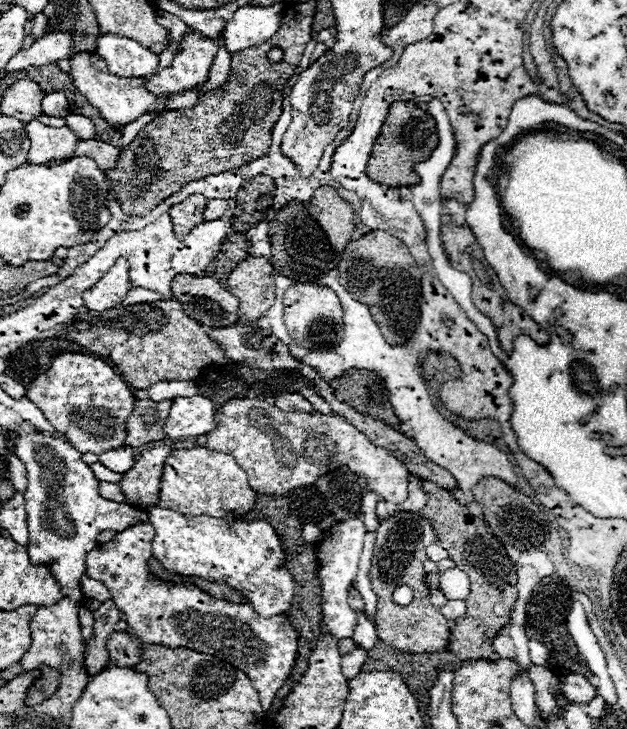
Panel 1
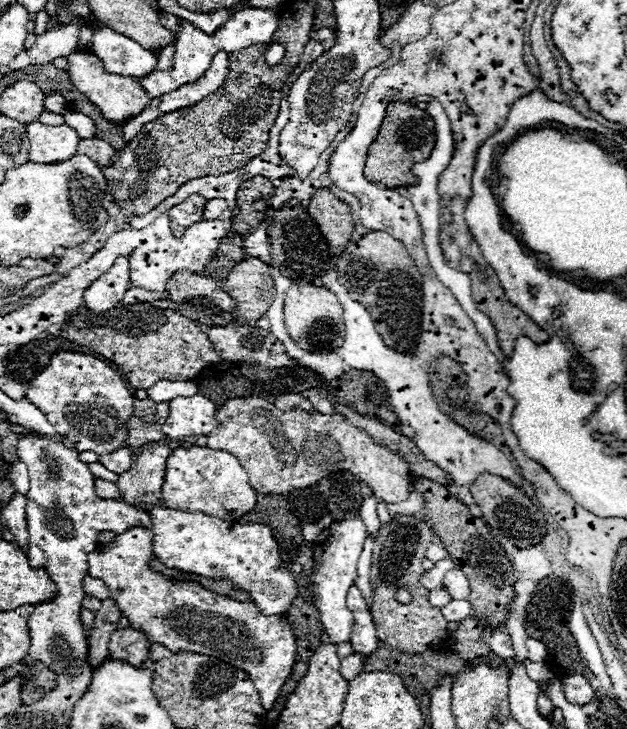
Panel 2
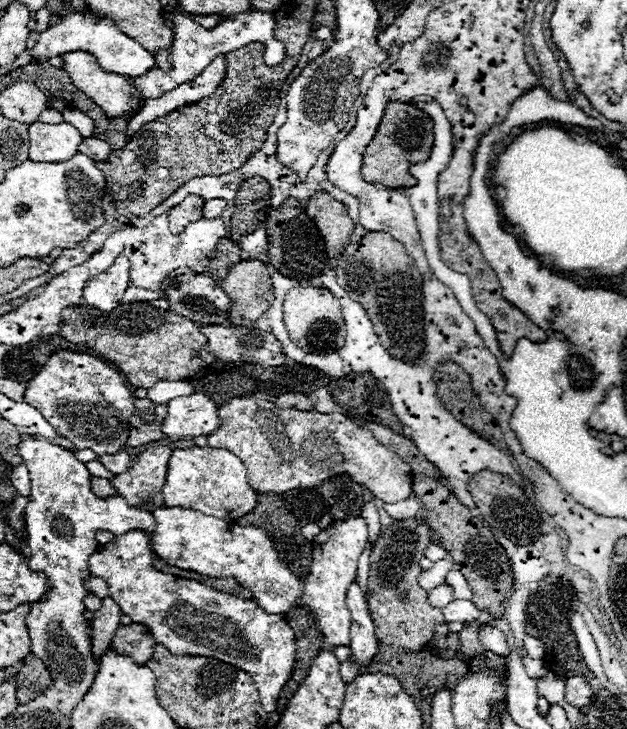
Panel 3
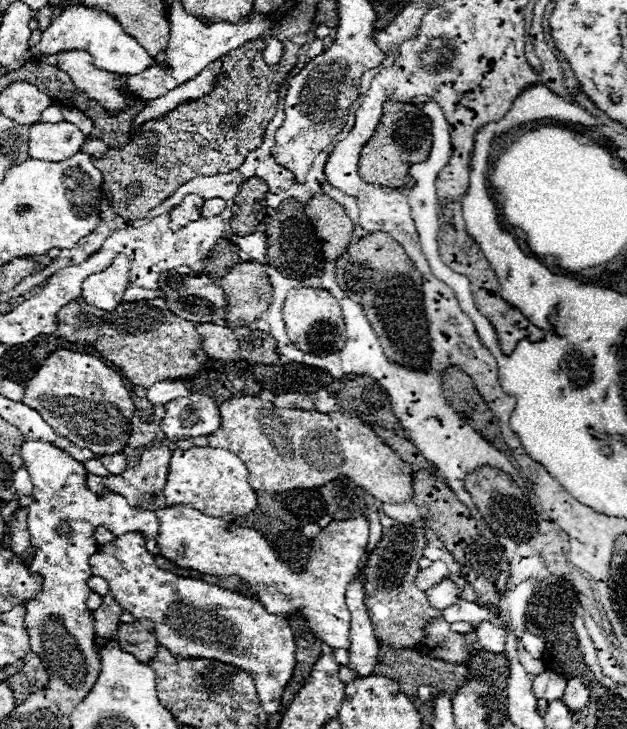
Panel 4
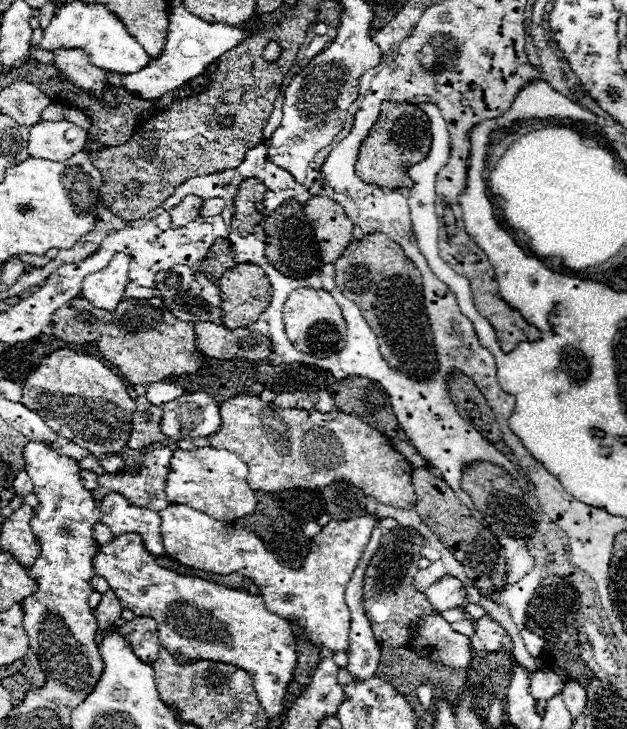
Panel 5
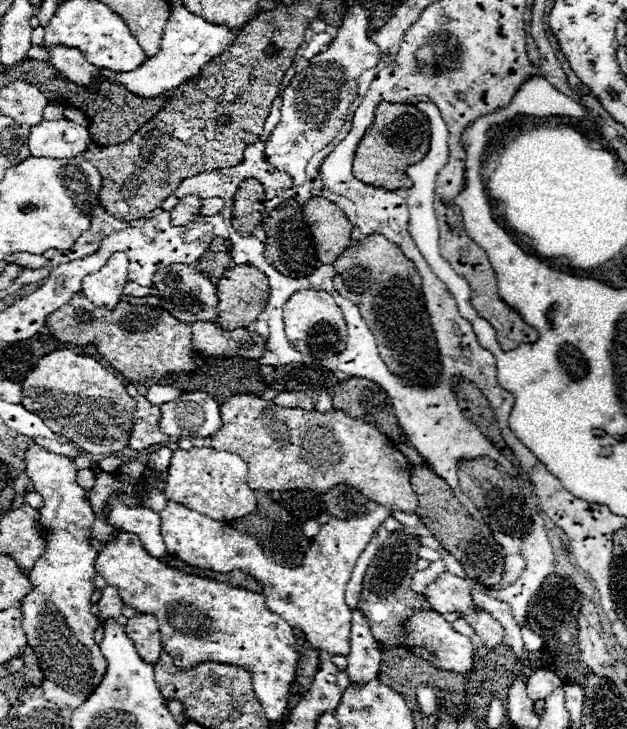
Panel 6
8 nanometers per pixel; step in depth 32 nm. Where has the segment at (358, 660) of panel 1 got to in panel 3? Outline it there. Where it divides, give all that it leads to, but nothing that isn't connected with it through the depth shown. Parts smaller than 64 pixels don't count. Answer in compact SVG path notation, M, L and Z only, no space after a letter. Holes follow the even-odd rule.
M350 660L340 664L340 678L342 678L346 684L348 684L348 682L352 682L356 676L358 676L358 668L356 668Z

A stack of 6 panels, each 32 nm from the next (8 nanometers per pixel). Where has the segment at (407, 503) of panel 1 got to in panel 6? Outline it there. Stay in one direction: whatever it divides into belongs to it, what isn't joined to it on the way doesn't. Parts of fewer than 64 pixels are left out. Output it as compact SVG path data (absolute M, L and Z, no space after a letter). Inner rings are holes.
M168 500L166 508L158 514L162 518L160 534L172 556L178 556L180 560L184 560L190 566L198 566L198 568L206 568L206 570L214 570L214 572L244 570L246 574L254 576L264 586L268 608L272 612L280 614L292 628L302 630L308 644L314 650L326 652L330 656L338 656L338 654L348 656L350 654L352 612L344 600L344 586L352 576L356 560L360 558L364 548L370 544L372 536L382 526L386 516L394 516L406 528L412 528L420 534L430 534L416 514L390 512L384 506L378 506L374 512L368 512L362 518L350 518L350 520L332 518L311 539L301 566L285 568L278 566L272 558L264 556L262 546L248 534L242 534L200 512L188 510L186 506L182 506L174 500Z

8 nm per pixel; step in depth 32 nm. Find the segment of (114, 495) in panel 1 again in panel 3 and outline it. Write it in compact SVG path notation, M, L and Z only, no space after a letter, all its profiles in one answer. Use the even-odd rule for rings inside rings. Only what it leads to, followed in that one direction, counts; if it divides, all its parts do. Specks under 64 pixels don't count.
M92 476L92 478L90 478L90 486L92 486L92 492L94 492L96 496L100 496L100 498L106 498L106 496L116 494L116 490L112 490L112 488L110 488L110 484L108 484L106 480L96 478L96 476Z

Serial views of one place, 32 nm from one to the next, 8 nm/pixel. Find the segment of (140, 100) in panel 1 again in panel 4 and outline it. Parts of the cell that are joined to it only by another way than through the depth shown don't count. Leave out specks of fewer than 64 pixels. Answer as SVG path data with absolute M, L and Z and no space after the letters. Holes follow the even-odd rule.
M64 50L64 52L58 52L56 56L58 56L58 68L70 76L74 86L84 90L90 98L98 100L106 110L112 112L126 106L126 100L120 94L120 90L128 92L128 88L122 82L122 78L112 72L98 70L92 64L92 58L88 52Z

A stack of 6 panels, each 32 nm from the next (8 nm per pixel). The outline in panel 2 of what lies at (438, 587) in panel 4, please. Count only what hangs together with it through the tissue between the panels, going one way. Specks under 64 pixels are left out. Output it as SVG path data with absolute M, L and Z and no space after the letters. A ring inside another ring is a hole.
M442 586L442 588L436 588L436 590L430 590L430 604L432 604L432 606L442 608L442 606L446 606L450 600L452 600L452 598L450 598L450 592L448 592L444 586Z

